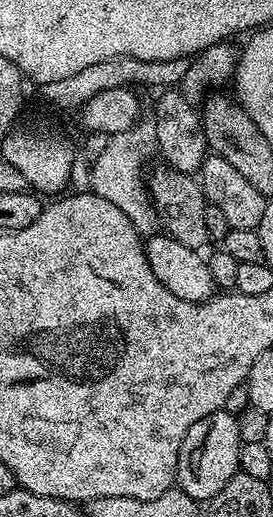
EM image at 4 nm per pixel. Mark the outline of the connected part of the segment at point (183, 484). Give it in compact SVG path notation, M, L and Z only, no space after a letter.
M225 409L215 411L209 417L201 417L185 433L185 441L181 445L181 453L175 470L175 481L178 490L184 491L196 501L209 501L239 471L239 449L241 442L238 435L236 416Z

